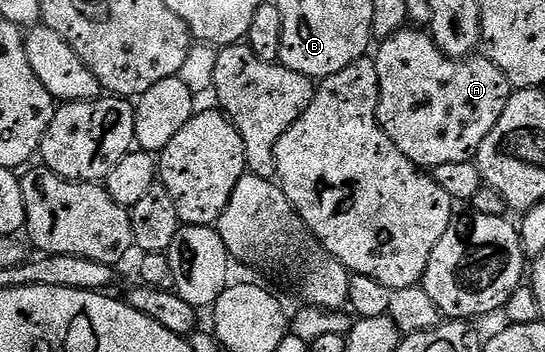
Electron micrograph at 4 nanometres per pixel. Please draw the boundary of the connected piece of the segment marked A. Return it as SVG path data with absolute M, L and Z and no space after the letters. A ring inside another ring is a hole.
M420 29L395 31L389 39L383 40L375 48L374 58L378 69L380 100L376 110L376 120L387 133L390 141L407 159L421 169L431 169L447 165L453 161L466 161L475 156L477 149L490 137L490 129L498 125L502 109L513 93L508 78L494 65L491 59L480 53L473 53L466 59L449 59L438 49L431 34Z

